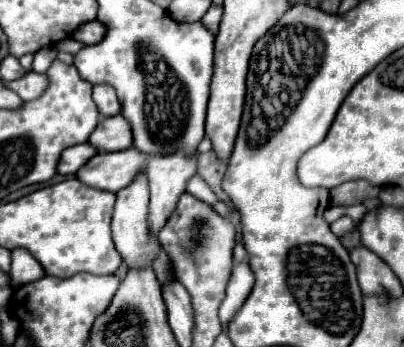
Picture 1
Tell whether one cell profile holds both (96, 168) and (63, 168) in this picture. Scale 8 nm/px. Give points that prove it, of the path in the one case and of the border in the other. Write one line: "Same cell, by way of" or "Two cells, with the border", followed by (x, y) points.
Two cells, with the border (75, 176), (78, 173), (78, 170), (80, 170), (80, 168), (83, 168), (94, 156), (96, 156), (96, 154), (99, 154), (99, 152)

